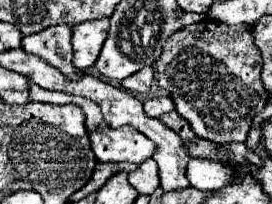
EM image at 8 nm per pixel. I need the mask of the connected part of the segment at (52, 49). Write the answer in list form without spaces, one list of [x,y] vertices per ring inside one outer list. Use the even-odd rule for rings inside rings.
[[[49,26],[37,34],[27,34],[23,38],[23,50],[35,54],[63,72],[67,78],[77,80],[83,72],[71,64],[71,28],[69,26]]]

